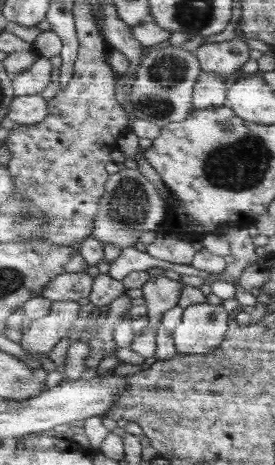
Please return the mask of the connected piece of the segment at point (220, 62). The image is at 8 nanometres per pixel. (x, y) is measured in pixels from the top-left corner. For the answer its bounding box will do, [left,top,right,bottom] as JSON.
[193,37,249,78]

